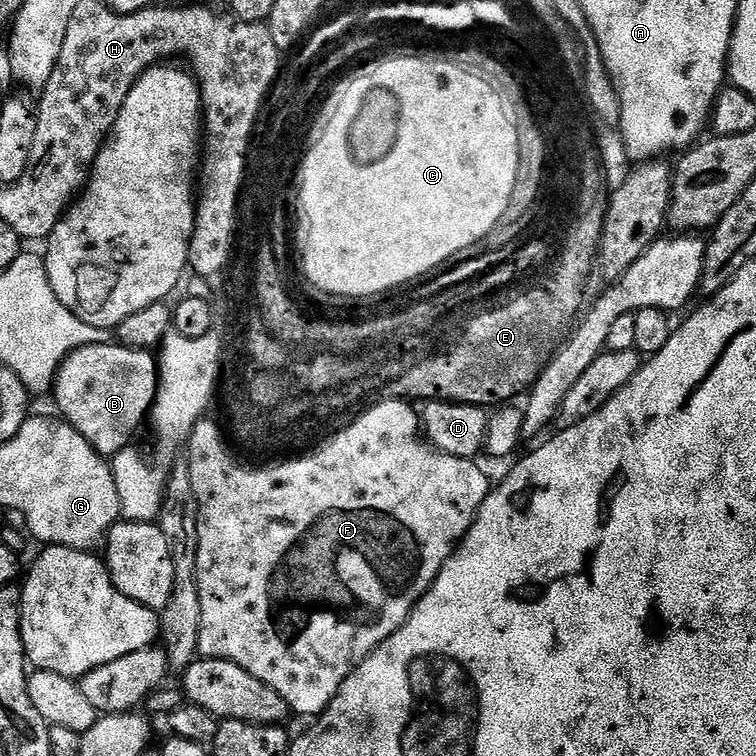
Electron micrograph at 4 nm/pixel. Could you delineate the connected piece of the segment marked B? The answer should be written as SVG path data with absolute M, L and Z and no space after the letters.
M111 343L84 344L74 349L62 362L54 385L59 415L105 458L113 458L133 443L132 435L152 411L160 376L157 357L151 351Z

